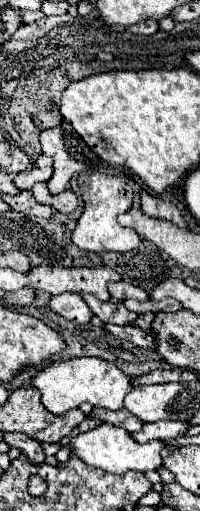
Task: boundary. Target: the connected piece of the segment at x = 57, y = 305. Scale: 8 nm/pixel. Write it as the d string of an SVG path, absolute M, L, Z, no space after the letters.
M61 293L61 295L51 297L49 309L55 311L57 315L77 321L81 325L87 325L93 319L93 311L89 311L89 307L83 303L81 295L77 295L77 293Z

